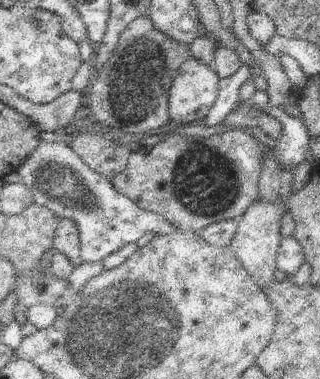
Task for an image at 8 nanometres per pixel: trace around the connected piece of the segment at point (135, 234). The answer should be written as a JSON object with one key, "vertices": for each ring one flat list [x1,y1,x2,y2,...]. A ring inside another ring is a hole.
{"vertices":[[64,137,56,142,41,142,16,172,21,182,32,191,34,203,48,207,59,220,64,218,75,223,79,230,81,259,84,263,101,262,129,242,140,240,146,232,165,235,180,231,161,214,142,210,127,196,120,194,111,181,92,170,74,152]]}

